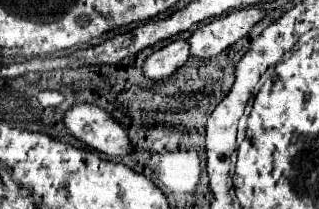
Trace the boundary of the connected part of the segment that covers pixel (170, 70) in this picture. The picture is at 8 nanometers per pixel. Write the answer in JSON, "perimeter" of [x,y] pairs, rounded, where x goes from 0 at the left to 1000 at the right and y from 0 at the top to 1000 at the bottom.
{"perimeter":[[[542,196],[505,234],[492,234],[480,263],[467,263],[448,301],[448,359],[461,378],[498,388],[530,359],[542,359],[592,273],[592,215],[586,196]]]}

